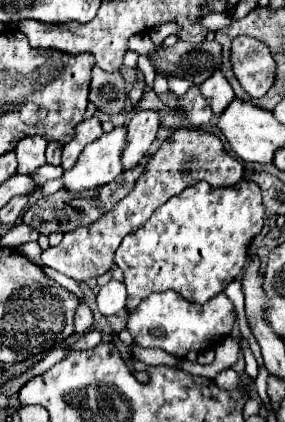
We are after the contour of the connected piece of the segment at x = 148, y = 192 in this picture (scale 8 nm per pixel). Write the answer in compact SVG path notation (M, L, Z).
M178 128L162 142L150 162L144 166L144 176L136 180L134 190L126 198L122 198L110 212L100 216L100 220L64 234L64 240L58 246L42 252L42 262L78 282L98 278L114 266L114 252L122 238L130 232L136 232L152 216L152 212L168 202L174 194L180 194L184 188L200 180L206 180L212 188L234 186L242 180L242 176L242 162L224 150L222 140L216 134L196 128Z

